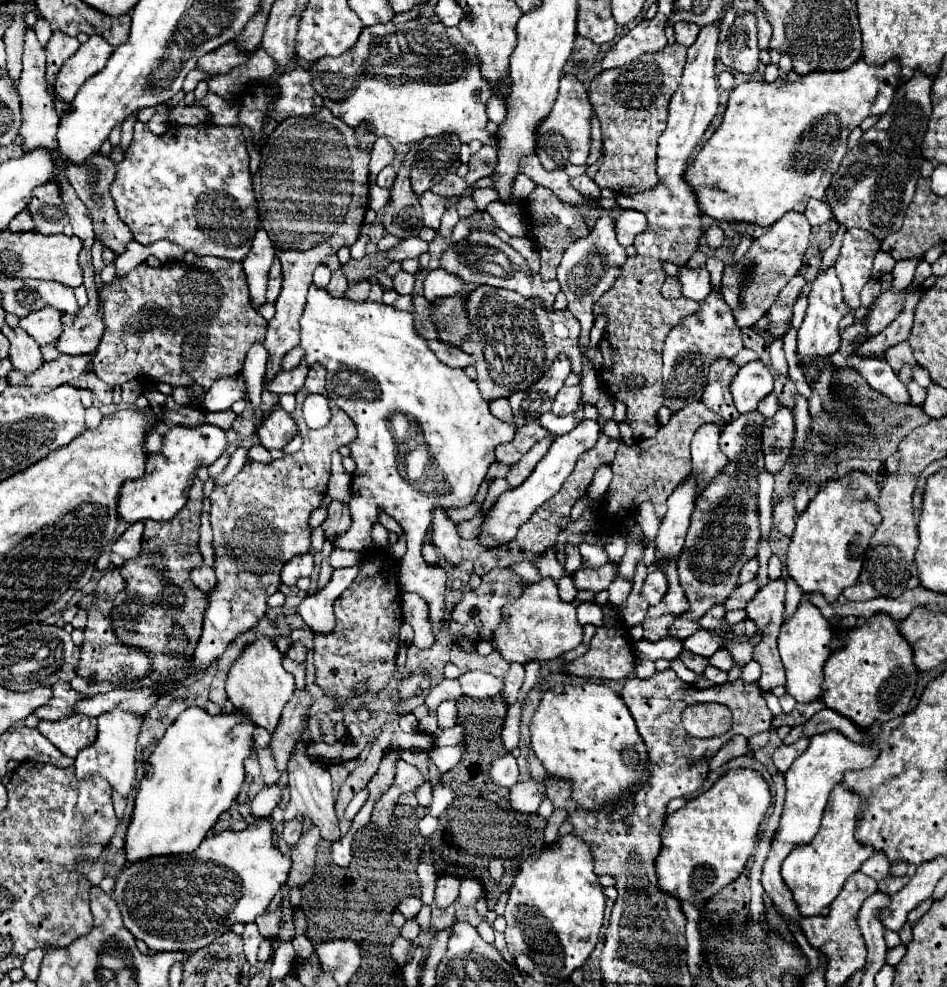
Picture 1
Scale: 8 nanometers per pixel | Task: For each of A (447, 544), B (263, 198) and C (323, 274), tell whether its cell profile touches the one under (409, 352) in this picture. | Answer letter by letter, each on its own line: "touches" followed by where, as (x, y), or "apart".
A: touches (432, 514)
B: touches (302, 314)
C: touches (318, 287)

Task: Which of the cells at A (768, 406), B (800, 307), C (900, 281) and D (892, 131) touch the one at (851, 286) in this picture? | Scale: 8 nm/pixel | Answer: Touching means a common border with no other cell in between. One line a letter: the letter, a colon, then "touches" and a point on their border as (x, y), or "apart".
A: apart
B: apart
C: apart
D: touches (867, 232)

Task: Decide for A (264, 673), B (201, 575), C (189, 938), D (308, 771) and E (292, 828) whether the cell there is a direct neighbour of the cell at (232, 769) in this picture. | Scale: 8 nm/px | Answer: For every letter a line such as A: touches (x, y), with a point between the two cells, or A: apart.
A: touches (245, 716)
B: apart
C: touches (170, 854)
D: apart
E: apart

